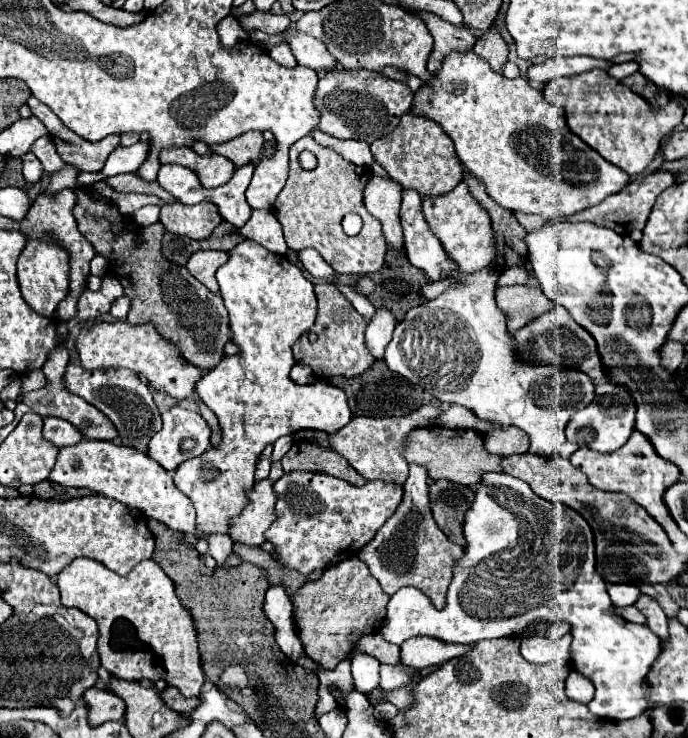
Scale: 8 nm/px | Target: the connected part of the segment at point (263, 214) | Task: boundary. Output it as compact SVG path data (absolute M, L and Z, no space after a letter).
M267 209L253 211L247 225L241 229L241 235L251 241L257 241L259 245L263 245L273 253L279 253L279 255L287 253L287 243L281 233L281 223Z

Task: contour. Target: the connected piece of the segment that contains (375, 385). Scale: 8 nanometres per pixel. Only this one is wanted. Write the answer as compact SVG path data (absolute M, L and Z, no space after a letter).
M375 361L371 369L367 369L363 375L345 379L345 377L333 377L329 379L331 385L337 385L345 391L349 407L353 415L369 415L369 417L385 417L385 415L407 415L421 407L423 389L419 385L409 383L405 377L393 373L387 369L385 361Z

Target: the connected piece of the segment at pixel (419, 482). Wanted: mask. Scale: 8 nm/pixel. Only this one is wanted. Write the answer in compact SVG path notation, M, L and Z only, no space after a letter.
M409 465L409 477L403 485L403 499L397 511L377 531L373 541L361 549L359 557L367 563L371 575L387 595L393 595L403 585L413 585L421 589L437 609L445 607L453 565L463 557L463 547L449 541L433 521L429 509L429 473L423 465Z

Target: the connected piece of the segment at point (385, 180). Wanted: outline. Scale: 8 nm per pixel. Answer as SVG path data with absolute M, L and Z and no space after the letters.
M377 173L371 175L369 185L365 187L363 201L367 211L377 217L383 225L383 235L391 247L397 251L403 249L403 231L399 223L401 209L401 191L403 187L391 177L381 177Z

